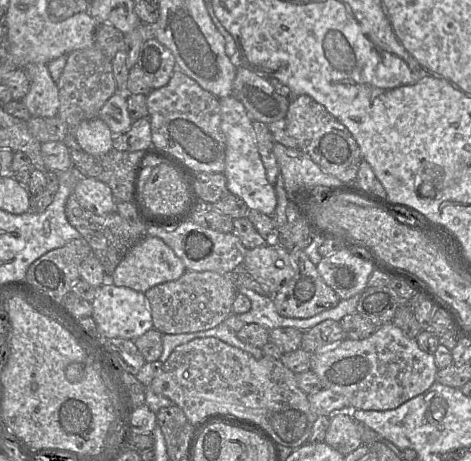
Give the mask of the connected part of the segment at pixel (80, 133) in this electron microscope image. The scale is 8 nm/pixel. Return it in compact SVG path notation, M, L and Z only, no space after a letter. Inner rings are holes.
M99 117L82 121L73 131L77 144L86 153L101 156L113 148L113 134Z

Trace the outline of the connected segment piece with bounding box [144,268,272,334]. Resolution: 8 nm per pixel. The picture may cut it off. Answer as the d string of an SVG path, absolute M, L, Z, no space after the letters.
M241 268L227 274L186 270L177 280L156 285L144 294L150 304L153 328L162 334L182 334L209 330L223 323L233 313L232 305L240 287L263 296L272 296L266 286L255 281L246 271L241 271Z

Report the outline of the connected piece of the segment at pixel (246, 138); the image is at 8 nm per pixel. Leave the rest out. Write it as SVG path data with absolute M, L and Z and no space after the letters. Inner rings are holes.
M233 95L218 98L220 105L221 130L225 136L225 167L227 189L230 194L241 198L249 209L268 216L277 205L275 190L266 178L266 171L258 153L252 120L243 104Z

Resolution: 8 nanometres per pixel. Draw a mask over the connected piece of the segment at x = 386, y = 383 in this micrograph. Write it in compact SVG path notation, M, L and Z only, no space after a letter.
M393 322L377 327L374 333L361 340L344 339L316 351L311 370L321 379L324 388L345 396L351 407L361 410L384 411L399 407L424 393L435 381L438 367L434 355L421 350L416 339L407 337Z

